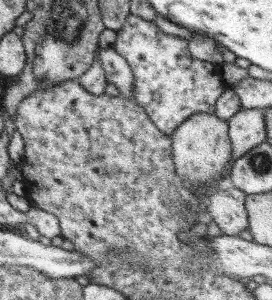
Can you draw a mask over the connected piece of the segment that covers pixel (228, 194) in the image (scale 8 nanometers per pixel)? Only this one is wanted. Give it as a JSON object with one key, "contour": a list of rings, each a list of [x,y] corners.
{"contour":[[[237,188],[213,191],[207,197],[207,213],[222,235],[238,236],[249,229],[245,200],[246,193]]]}

